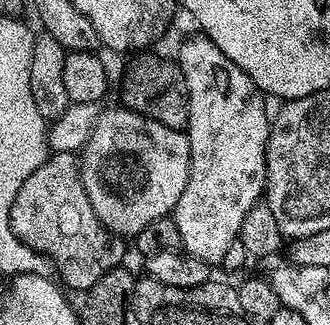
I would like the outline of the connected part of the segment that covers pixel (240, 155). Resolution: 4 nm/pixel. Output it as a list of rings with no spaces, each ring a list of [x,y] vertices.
[[[204,35],[196,36],[187,38],[178,47],[177,57],[175,56],[176,64],[185,77],[185,86],[187,87],[187,95],[189,96],[189,123],[187,126],[187,136],[189,139],[189,178],[187,179],[187,187],[183,187],[183,195],[179,195],[179,203],[173,209],[171,216],[175,227],[179,231],[181,249],[185,250],[189,245],[197,245],[197,249],[201,249],[201,245],[205,245],[205,257],[209,257],[207,264],[211,267],[217,267],[222,264],[218,261],[217,257],[224,261],[227,255],[227,247],[231,247],[231,243],[238,240],[247,211],[251,211],[251,207],[258,204],[266,192],[265,149],[269,146],[271,113],[265,110],[266,98],[263,96],[261,90],[257,88],[257,84],[239,66],[231,63],[231,59],[227,59],[227,55],[223,55],[223,51],[219,51],[219,47],[215,47],[215,43],[211,43],[209,37]]]

